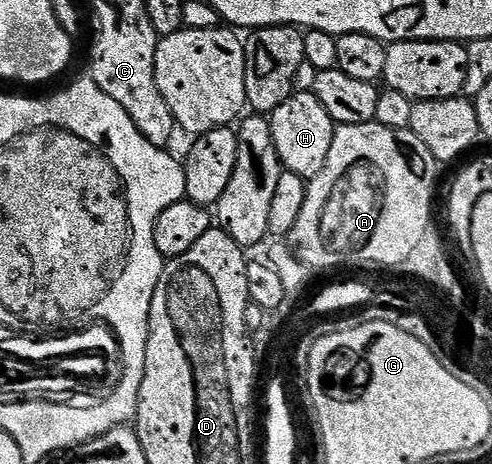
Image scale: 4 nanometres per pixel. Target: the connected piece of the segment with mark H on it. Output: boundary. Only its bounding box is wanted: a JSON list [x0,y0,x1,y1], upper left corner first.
[269,92,335,181]

